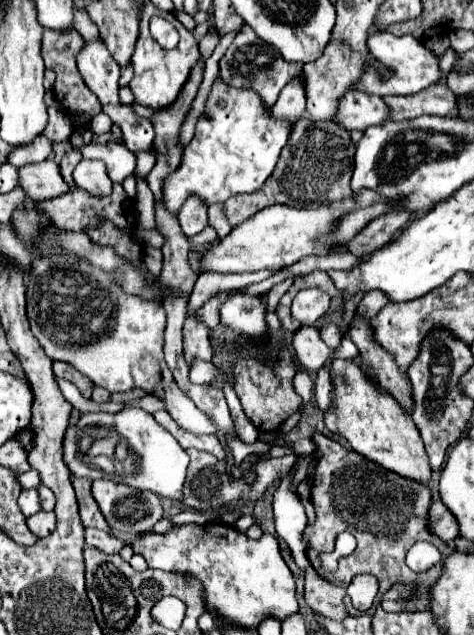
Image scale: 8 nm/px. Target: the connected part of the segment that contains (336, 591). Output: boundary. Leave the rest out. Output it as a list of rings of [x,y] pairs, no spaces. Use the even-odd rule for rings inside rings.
[[[314,569],[306,571],[306,603],[316,613],[330,617],[330,619],[344,619],[348,615],[344,607],[344,595],[346,589],[340,585],[334,585],[322,577]]]

